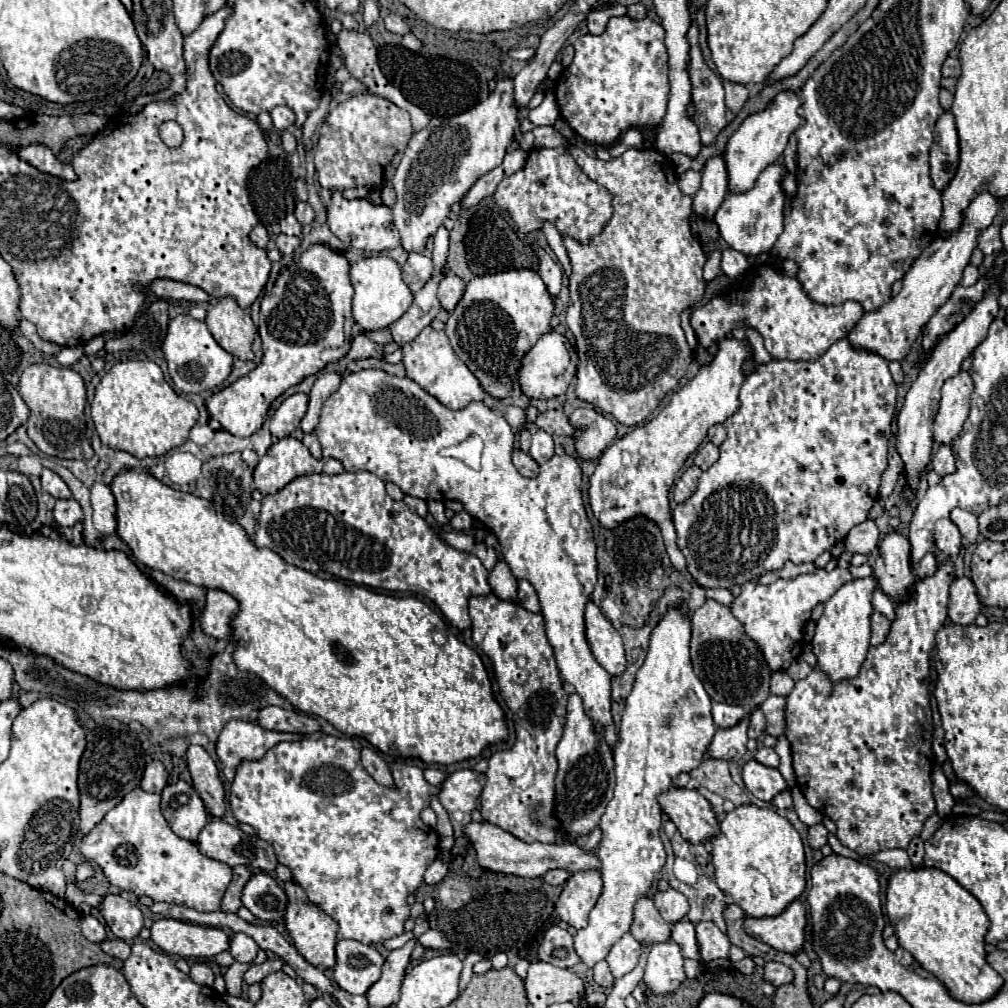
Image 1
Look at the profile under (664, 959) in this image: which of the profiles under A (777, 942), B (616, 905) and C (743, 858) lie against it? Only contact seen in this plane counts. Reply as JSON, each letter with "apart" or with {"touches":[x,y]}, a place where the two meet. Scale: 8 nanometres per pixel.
{"A":"apart","B":"apart","C":"apart"}

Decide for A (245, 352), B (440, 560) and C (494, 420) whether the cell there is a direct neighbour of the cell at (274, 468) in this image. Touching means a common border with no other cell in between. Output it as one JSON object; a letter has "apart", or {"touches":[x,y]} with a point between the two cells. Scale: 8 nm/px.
{"A":"apart","B":{"touches":[304,475]},"C":{"touches":[336,459]}}

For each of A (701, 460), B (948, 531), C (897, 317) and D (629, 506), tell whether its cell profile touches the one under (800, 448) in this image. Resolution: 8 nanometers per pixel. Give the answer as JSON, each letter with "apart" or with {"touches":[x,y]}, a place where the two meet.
{"A":{"touches":[715,462]},"B":"apart","C":{"touches":[867,350]},"D":{"touches":[679,548]}}

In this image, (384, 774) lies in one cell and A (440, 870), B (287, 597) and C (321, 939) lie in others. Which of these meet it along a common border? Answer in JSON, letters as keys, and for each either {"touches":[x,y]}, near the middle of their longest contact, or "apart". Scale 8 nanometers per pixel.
{"A":"apart","B":{"touches":[377,750]},"C":"apart"}

